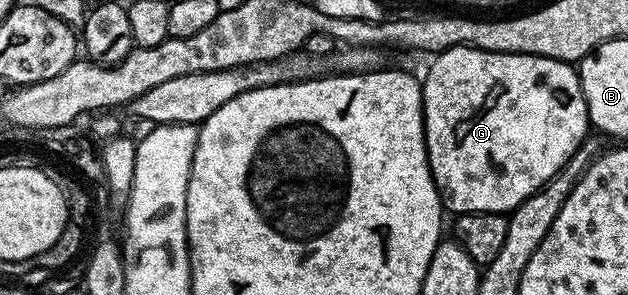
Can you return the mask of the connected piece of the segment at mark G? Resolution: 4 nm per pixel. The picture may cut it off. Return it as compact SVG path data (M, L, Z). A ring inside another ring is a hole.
M450 48L447 52L437 53L433 57L434 65L426 72L426 80L421 81L422 85L422 119L426 125L426 157L430 159L430 173L434 179L434 184L438 188L438 195L441 196L443 205L447 209L450 208L454 214L461 214L464 212L504 212L511 213L516 206L520 206L520 202L524 202L524 198L528 198L535 190L542 188L544 182L548 182L548 178L552 178L552 174L559 172L562 167L568 162L568 158L572 158L572 154L582 144L583 140L587 139L588 133L591 131L592 125L590 122L590 115L588 114L588 106L586 99L582 93L582 83L578 77L578 69L573 63L565 60L557 60L556 58L544 58L543 56L533 56L532 54L512 54L511 52L489 52L488 50L480 50L479 48Z

